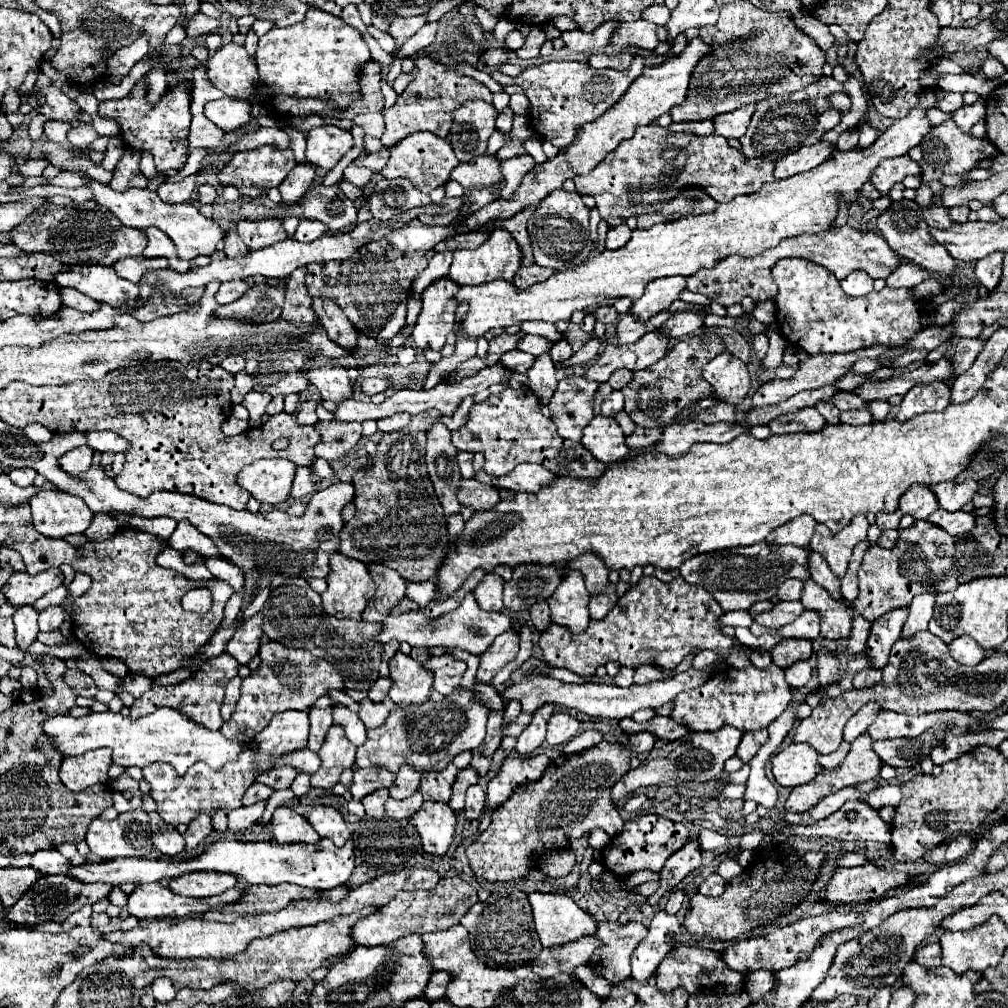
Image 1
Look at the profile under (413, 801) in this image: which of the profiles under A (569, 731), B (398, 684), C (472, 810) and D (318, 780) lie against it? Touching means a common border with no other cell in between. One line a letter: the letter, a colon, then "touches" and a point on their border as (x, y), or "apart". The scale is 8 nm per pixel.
A: apart
B: apart
C: apart
D: apart

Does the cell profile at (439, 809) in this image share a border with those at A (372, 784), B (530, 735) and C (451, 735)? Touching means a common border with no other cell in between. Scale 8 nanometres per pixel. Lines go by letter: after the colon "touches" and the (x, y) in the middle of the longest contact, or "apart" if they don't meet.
A: apart
B: apart
C: apart

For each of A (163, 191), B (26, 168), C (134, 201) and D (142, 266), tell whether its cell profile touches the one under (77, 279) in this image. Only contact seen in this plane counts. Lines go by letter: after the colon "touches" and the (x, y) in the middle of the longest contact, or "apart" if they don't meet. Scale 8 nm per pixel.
A: apart
B: apart
C: apart
D: touches (121, 276)

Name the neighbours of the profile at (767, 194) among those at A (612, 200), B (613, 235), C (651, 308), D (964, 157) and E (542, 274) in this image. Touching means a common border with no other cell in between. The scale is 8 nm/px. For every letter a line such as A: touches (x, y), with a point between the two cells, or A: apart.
A: touches (746, 193)
B: touches (622, 246)
C: touches (659, 278)
D: touches (921, 140)
E: touches (531, 285)

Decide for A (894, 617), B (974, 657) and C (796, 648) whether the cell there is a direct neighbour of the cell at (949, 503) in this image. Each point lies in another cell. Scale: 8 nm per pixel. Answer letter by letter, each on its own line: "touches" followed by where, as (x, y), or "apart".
A: apart
B: apart
C: apart

